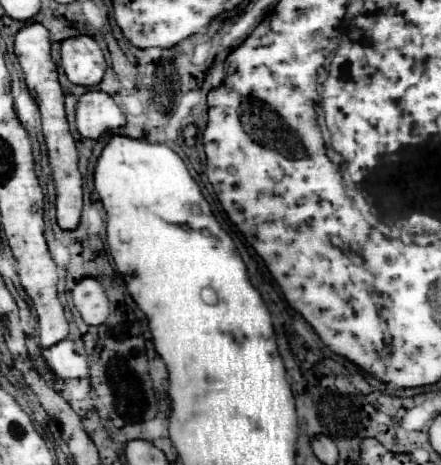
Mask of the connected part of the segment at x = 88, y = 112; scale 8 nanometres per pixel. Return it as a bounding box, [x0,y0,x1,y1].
[75,91,125,139]

